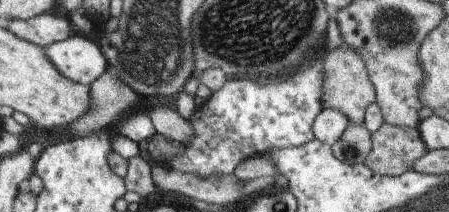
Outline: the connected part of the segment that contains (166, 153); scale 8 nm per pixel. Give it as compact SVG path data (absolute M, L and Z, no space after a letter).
M155 132L151 137L140 141L142 155L152 168L164 166L172 159L181 158L187 152L187 146L180 141Z

